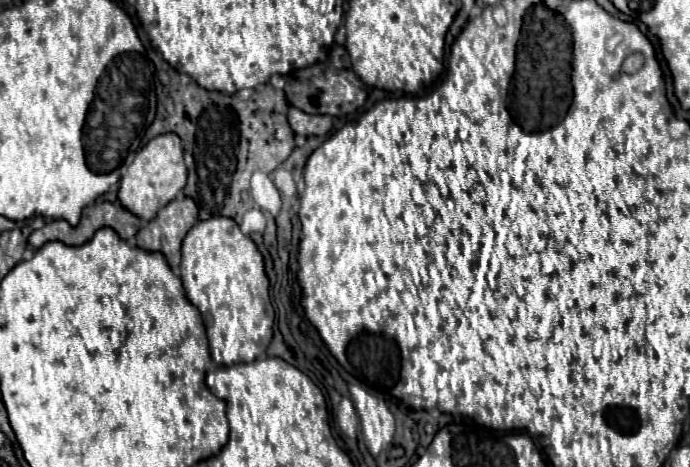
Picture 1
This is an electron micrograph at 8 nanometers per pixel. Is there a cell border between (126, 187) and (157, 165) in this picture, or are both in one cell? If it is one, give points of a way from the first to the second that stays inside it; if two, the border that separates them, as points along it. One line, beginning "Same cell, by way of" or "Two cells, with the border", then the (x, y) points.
Same cell, by way of (142, 182)

